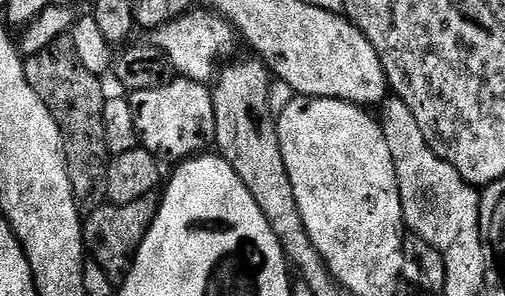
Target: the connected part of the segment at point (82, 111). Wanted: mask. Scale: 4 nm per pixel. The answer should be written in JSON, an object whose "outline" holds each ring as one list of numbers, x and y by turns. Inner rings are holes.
{"outline":[[68,34,58,37,44,50,27,57,24,69,26,82,34,86,34,94,42,98,60,127,74,198,85,213,92,212,105,203,106,170,110,159,106,146,106,126,102,126,106,91,100,85,101,77,82,66,78,50,74,50,74,42]]}

